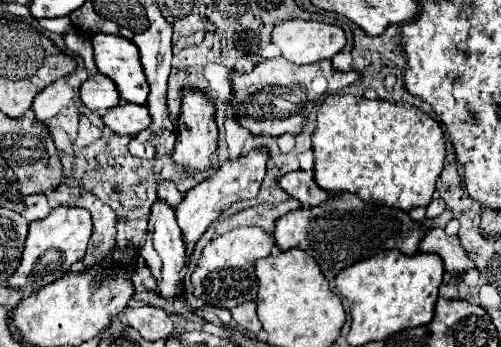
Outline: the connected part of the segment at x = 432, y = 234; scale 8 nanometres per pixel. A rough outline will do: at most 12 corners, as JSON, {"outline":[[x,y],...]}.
{"outline":[[430,229],[420,243],[422,253],[442,257],[454,277],[476,269],[458,237]]}

